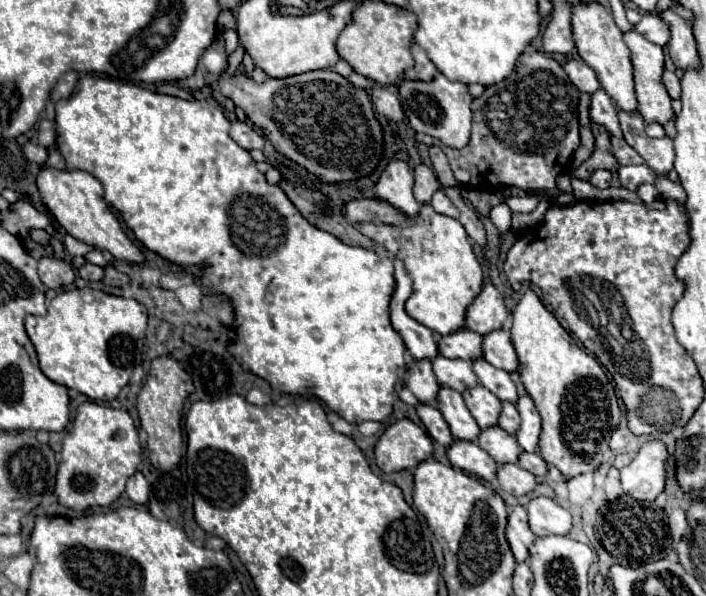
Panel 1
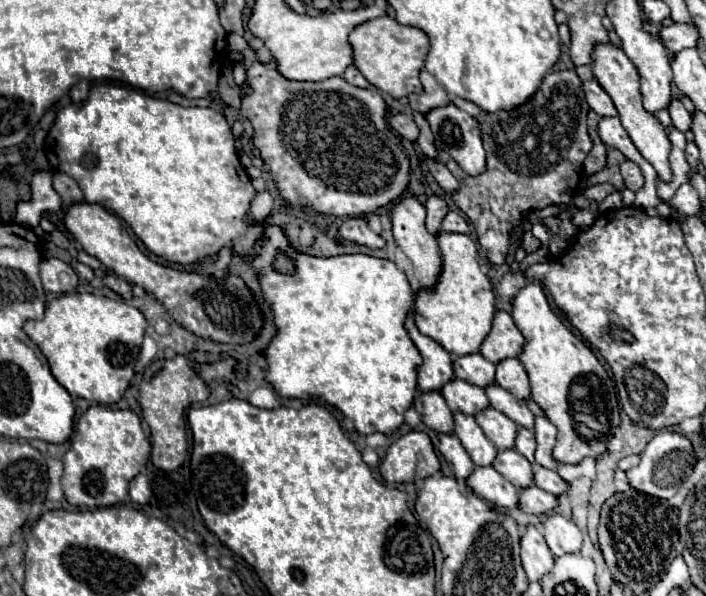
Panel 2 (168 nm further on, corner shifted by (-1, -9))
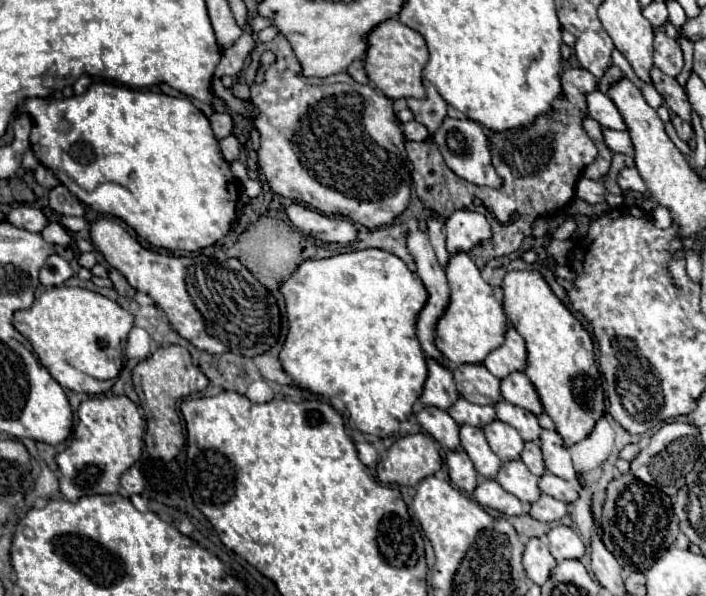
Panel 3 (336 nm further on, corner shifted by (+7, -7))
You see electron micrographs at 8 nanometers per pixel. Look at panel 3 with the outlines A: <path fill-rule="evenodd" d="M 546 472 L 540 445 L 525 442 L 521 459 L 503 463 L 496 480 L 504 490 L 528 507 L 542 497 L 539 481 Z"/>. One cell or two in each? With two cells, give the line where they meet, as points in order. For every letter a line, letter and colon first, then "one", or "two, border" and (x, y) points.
A: two, border (521, 459), (529, 469), (539, 477)

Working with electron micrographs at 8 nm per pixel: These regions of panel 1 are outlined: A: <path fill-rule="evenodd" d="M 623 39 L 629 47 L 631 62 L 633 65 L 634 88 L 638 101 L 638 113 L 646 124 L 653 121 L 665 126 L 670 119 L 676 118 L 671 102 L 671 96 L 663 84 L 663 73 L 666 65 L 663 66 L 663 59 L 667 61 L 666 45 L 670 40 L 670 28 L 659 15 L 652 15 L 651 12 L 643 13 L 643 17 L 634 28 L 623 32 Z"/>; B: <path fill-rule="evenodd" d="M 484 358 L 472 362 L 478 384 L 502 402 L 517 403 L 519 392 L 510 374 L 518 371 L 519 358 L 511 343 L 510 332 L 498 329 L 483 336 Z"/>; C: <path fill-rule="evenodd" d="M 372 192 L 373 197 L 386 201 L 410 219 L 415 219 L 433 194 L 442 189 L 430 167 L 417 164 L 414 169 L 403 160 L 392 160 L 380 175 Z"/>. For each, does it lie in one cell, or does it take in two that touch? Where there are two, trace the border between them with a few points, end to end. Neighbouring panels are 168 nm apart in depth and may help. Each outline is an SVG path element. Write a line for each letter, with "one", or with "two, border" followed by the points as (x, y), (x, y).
A: two, border (633, 28), (648, 40), (659, 44), (664, 49)
B: two, border (484, 358), (494, 366), (503, 368), (510, 373)
C: two, border (413, 169), (413, 195), (417, 201), (424, 205)

